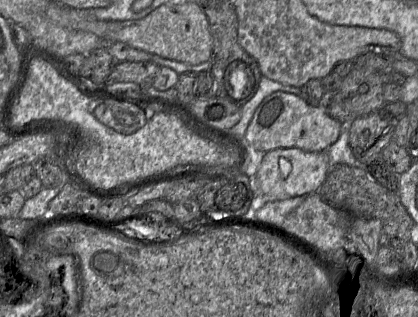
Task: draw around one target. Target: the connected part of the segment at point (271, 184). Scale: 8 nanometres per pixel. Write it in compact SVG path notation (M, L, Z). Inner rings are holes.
M276 148L264 153L256 172L258 192L265 200L284 200L314 193L323 184L329 167L325 151L307 152L299 148Z

